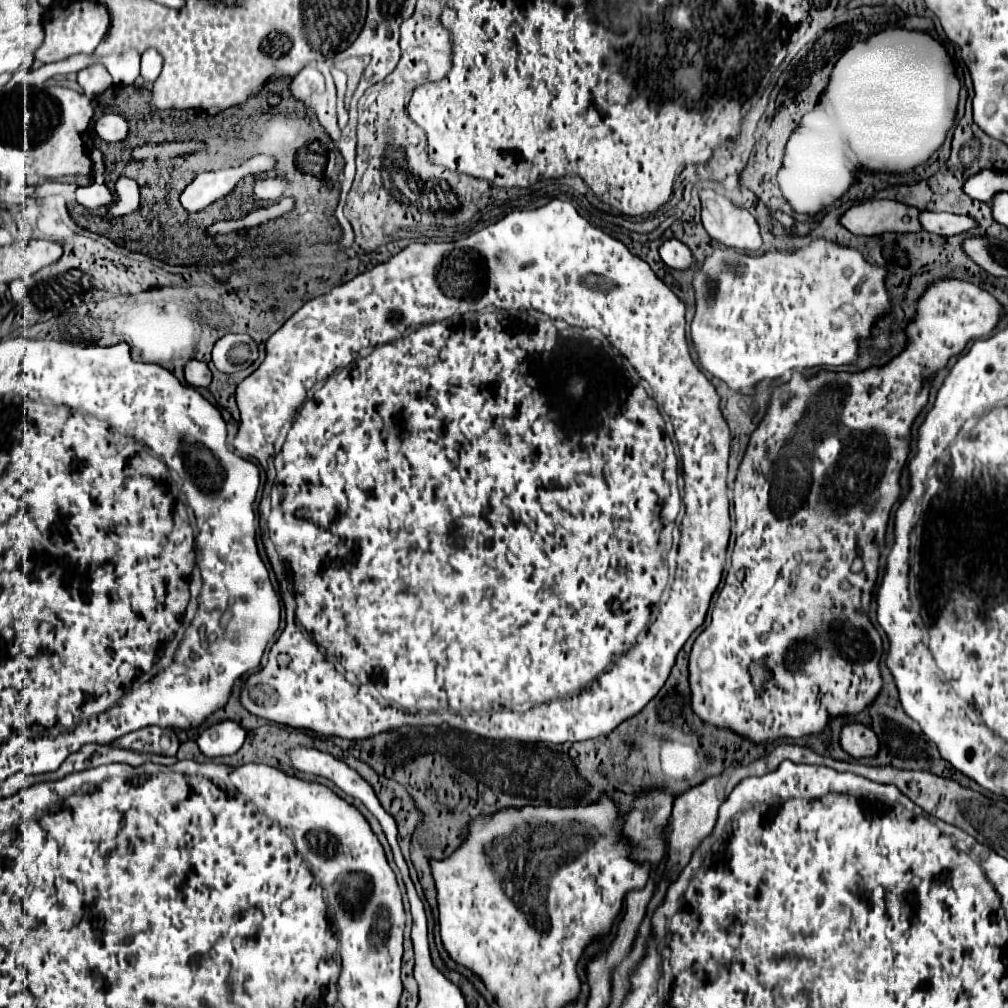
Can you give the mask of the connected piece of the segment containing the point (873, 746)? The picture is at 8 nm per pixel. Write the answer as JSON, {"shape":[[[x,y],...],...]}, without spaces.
{"shape":[[[843,724],[839,746],[853,758],[871,758],[877,754],[877,736],[863,724]]]}

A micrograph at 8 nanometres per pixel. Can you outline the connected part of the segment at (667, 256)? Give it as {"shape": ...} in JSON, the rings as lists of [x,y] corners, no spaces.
{"shape":[[[675,238],[663,242],[663,246],[659,248],[659,256],[673,270],[683,270],[683,268],[689,268],[693,264],[691,250],[683,242],[679,242]]]}

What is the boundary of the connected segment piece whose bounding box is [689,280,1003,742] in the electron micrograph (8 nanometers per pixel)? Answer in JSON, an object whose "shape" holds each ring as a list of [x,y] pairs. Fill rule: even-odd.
{"shape":[[[941,280],[929,286],[929,290],[923,294],[919,300],[919,312],[915,322],[907,326],[907,336],[909,344],[903,354],[893,358],[887,366],[883,368],[869,368],[859,374],[845,372],[843,376],[831,376],[829,372],[819,372],[813,378],[805,378],[803,374],[793,374],[793,380],[785,386],[775,388],[771,406],[763,418],[763,422],[757,426],[757,430],[751,436],[749,448],[741,460],[739,474],[735,480],[735,490],[733,490],[733,508],[735,508],[735,530],[737,530],[737,540],[733,546],[731,554],[731,566],[725,578],[725,586],[719,592],[719,598],[713,608],[713,620],[709,628],[705,628],[691,650],[689,658],[689,684],[691,684],[691,706],[693,712],[713,724],[713,726],[723,726],[731,728],[737,734],[743,734],[751,738],[753,742],[767,742],[775,740],[781,736],[787,738],[801,738],[807,734],[821,732],[827,726],[827,720],[839,714],[857,714],[861,712],[881,690],[881,676],[879,676],[879,660],[883,654],[883,642],[877,630],[873,628],[869,620],[869,604],[871,604],[871,588],[877,576],[877,558],[879,558],[879,544],[883,546],[883,534],[885,526],[891,514],[891,508],[901,492],[899,488],[899,476],[901,470],[907,462],[907,452],[909,452],[909,430],[921,408],[927,404],[927,388],[933,372],[943,368],[947,360],[955,354],[959,354],[965,344],[971,338],[983,338],[993,330],[993,326],[1001,318],[1001,304],[985,290],[977,288],[975,284],[969,282],[959,282],[959,280]],[[855,558],[863,560],[863,570],[861,572],[851,572],[851,564]]]}

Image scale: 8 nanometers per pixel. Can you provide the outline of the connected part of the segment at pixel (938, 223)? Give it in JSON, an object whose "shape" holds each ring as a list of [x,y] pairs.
{"shape":[[[921,212],[919,222],[925,232],[937,236],[955,236],[977,226],[975,220],[969,216],[957,216],[947,212]]]}

